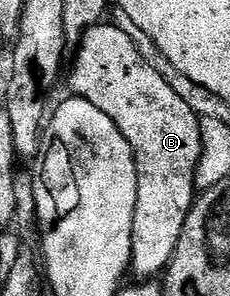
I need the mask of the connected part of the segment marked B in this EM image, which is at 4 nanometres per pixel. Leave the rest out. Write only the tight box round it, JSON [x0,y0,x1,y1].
[71,24,201,280]

